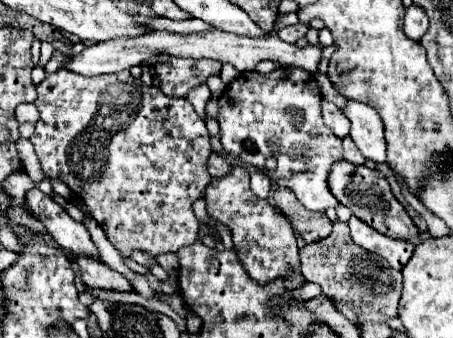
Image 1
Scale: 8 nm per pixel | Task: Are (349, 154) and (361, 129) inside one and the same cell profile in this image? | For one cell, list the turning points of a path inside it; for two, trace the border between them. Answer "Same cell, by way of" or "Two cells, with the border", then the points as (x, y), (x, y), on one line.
Two cells, with the border (349, 135), (354, 140), (358, 150), (367, 159)

